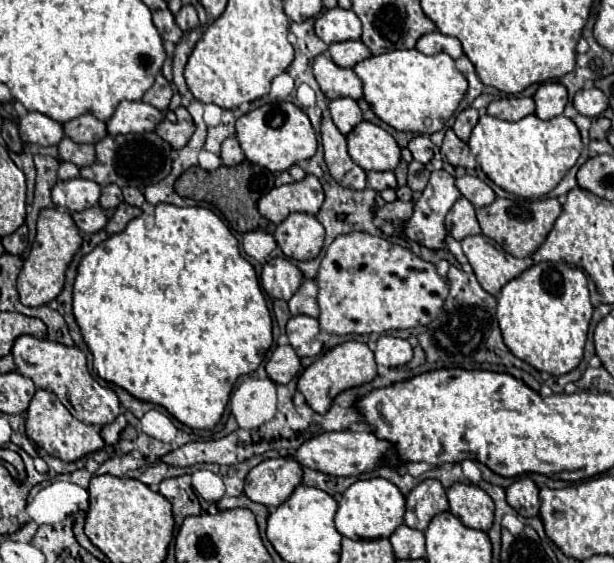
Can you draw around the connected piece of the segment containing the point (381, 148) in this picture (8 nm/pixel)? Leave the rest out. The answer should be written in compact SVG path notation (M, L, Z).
M360 122L346 136L350 158L370 170L394 170L400 162L400 148L396 140L380 126L372 122Z

